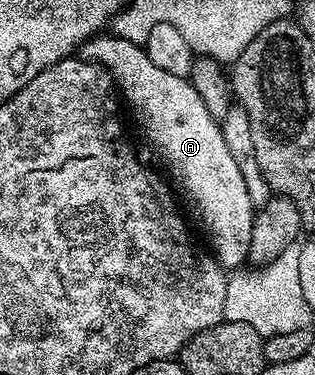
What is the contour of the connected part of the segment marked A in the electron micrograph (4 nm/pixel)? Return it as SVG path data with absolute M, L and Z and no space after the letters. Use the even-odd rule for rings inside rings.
M113 34L94 36L82 45L80 52L85 59L102 65L110 73L121 99L130 103L147 142L154 147L155 154L166 163L167 170L178 179L183 194L190 199L190 204L194 207L207 238L210 239L209 247L218 263L226 270L241 269L241 264L245 265L250 255L252 222L256 207L249 200L248 188L244 186L244 178L240 178L240 168L236 166L232 154L228 151L228 142L224 142L221 123L214 120L212 114L208 114L204 102L200 102L200 94L196 94L189 79L168 74L168 70L160 70L160 66L154 65L152 58L148 58L143 45L133 44Z

